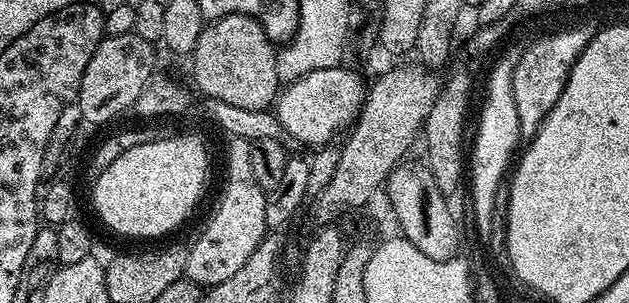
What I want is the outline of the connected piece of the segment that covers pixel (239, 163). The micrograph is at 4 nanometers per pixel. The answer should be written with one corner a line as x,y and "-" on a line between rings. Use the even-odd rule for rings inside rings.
239,137
229,138
230,150
226,153
226,182
222,185
222,194
218,197
218,206
214,209
214,218
202,229
198,242
186,253
185,276
195,281
200,287
209,287
224,283
256,251
256,247
266,236
266,206
267,190
256,183
252,176
250,142

